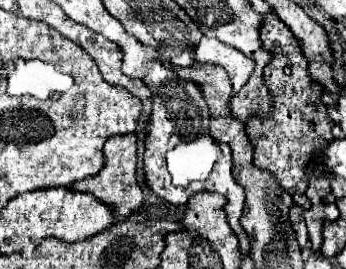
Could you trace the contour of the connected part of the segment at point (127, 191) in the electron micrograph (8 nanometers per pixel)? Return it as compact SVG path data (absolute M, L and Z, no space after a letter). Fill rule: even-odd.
M125 133L125 135L115 135L105 143L105 167L99 171L95 177L87 177L79 183L71 185L73 191L83 191L83 193L93 193L97 199L109 203L115 209L117 221L123 221L129 213L141 207L143 203L143 191L137 183L137 135L135 133Z

